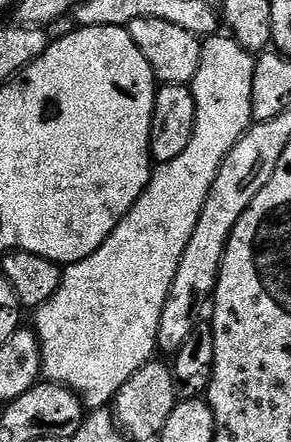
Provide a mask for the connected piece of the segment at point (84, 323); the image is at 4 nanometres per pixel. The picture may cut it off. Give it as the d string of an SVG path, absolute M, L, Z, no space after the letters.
M212 36L200 47L200 67L192 78L190 89L196 105L194 136L186 148L174 160L159 163L152 171L148 186L138 196L130 212L114 228L112 235L90 256L81 262L73 262L63 271L60 287L46 304L35 311L34 329L40 338L40 351L44 361L43 377L57 382L80 395L89 411L105 409L116 394L148 362L153 361L158 347L158 320L166 304L166 296L172 287L182 252L194 236L194 228L202 216L206 196L226 160L226 156L238 144L238 140L252 121L252 89L256 58L246 48L237 44L231 36Z

